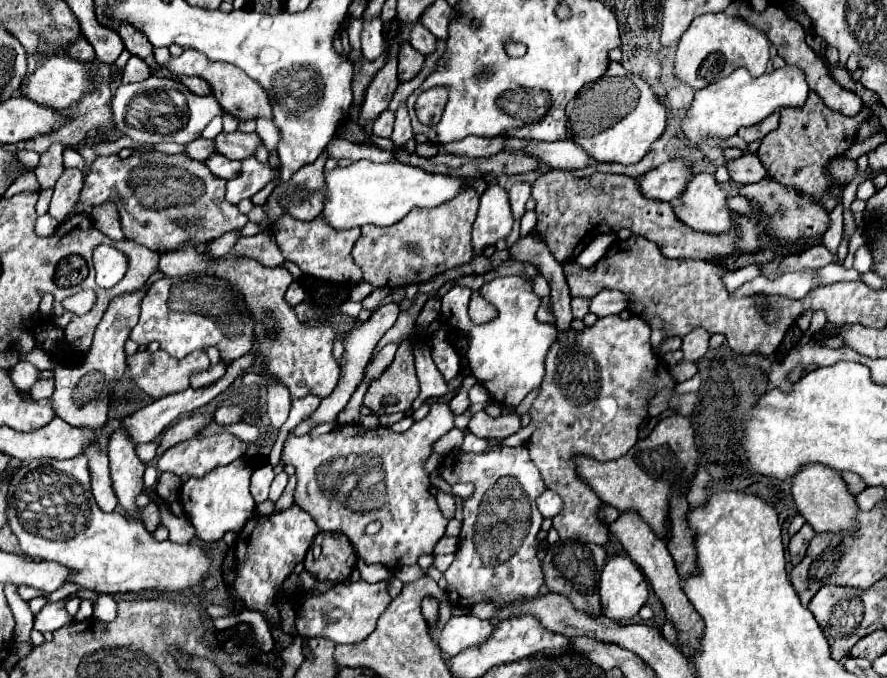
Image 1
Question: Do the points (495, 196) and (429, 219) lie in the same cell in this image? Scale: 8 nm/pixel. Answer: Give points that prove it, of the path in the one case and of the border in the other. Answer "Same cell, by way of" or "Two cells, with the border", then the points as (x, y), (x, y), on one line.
Two cells, with the border (475, 257), (472, 248), (471, 237), (473, 225), (478, 213), (481, 196)

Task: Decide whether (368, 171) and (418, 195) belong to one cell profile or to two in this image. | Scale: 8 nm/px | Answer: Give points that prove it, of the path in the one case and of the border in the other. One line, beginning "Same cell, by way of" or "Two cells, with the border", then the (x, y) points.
Same cell, by way of (392, 187)

